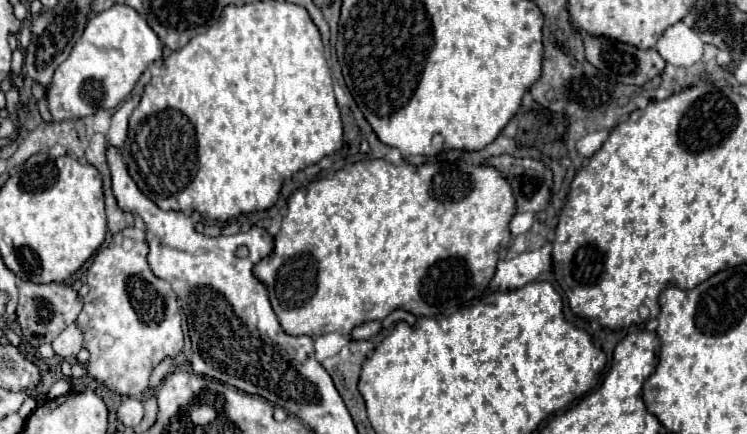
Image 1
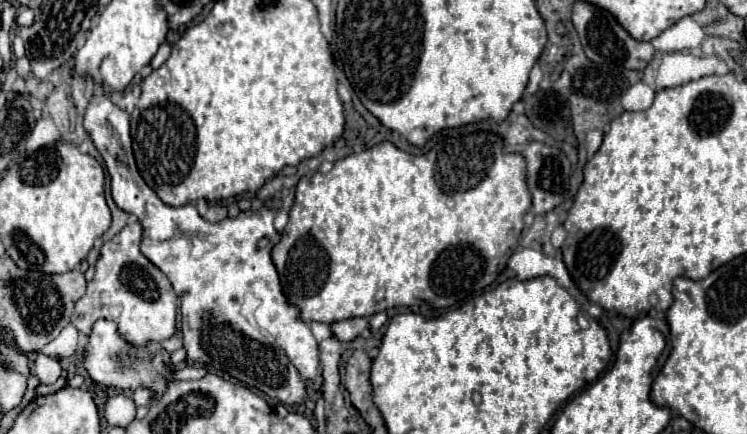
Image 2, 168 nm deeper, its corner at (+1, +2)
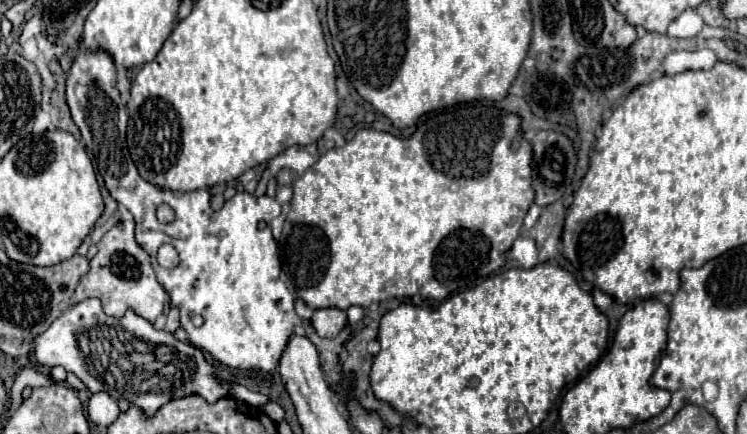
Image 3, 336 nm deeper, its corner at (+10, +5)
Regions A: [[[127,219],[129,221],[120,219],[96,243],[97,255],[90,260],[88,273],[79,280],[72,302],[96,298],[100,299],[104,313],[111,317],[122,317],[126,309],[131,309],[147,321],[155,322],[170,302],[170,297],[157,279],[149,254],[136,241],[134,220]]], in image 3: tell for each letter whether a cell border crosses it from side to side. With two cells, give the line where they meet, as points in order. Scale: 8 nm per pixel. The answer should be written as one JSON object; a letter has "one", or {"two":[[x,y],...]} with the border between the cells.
{"A":"one"}

